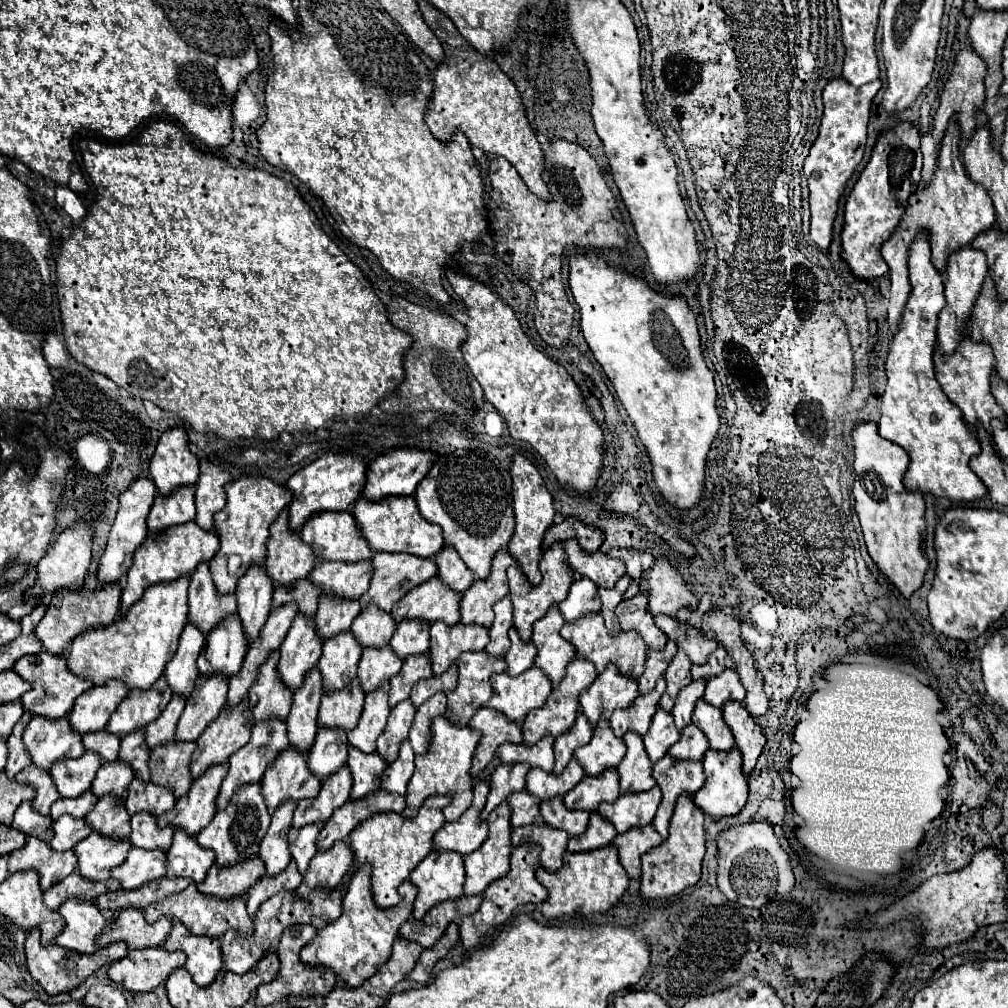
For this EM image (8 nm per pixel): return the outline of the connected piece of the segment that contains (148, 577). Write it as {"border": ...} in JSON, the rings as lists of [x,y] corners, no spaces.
{"border":[[[190,521],[186,525],[176,525],[170,527],[154,537],[146,537],[144,543],[134,551],[134,563],[126,573],[126,583],[124,583],[124,591],[122,591],[122,607],[120,611],[128,611],[130,605],[134,605],[146,587],[154,585],[154,583],[162,583],[162,581],[174,581],[182,575],[192,575],[194,567],[200,561],[212,559],[214,551],[218,551],[218,533],[214,529],[206,531],[202,527],[198,527],[196,521]]]}

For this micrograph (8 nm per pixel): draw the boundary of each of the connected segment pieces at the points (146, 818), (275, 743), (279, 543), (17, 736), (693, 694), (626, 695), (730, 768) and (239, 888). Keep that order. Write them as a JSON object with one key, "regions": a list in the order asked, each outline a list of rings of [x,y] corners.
{"regions":[[[[136,813],[132,817],[132,845],[142,847],[142,849],[152,849],[152,847],[162,847],[170,849],[172,843],[172,825],[168,823],[164,829],[158,827],[158,819],[150,813]]],[[[270,719],[270,721],[258,721],[252,725],[252,737],[250,737],[250,743],[246,743],[244,747],[240,747],[230,759],[230,769],[228,769],[228,775],[226,779],[222,781],[222,787],[220,787],[220,795],[218,795],[218,809],[226,807],[226,803],[230,801],[230,797],[234,795],[234,791],[244,785],[244,783],[258,783],[264,775],[264,771],[268,769],[268,765],[276,759],[276,755],[286,749],[290,745],[288,741],[288,735],[286,735],[286,723],[282,719]]],[[[282,509],[270,527],[270,541],[266,553],[266,571],[274,585],[290,585],[306,577],[314,569],[314,551],[306,547],[300,533],[290,531],[288,509]]],[[[24,709],[22,719],[14,727],[12,735],[8,737],[8,765],[6,765],[6,775],[10,779],[14,779],[18,771],[22,771],[24,767],[28,767],[32,763],[32,759],[30,759],[30,755],[28,755],[24,743],[22,743],[22,733],[24,733],[26,725],[30,723],[30,719],[32,719],[32,713]]],[[[698,679],[698,681],[692,681],[688,687],[680,689],[680,693],[676,697],[676,703],[672,707],[672,715],[674,715],[678,731],[690,723],[694,705],[704,695],[704,687],[706,687],[706,679]]],[[[610,663],[594,683],[582,691],[580,705],[584,715],[592,725],[598,723],[600,717],[610,719],[616,707],[628,707],[632,699],[638,695],[636,679],[630,679],[620,673],[620,669]]],[[[734,747],[730,751],[712,751],[712,749],[708,749],[702,763],[704,763],[704,771],[706,771],[706,783],[694,795],[696,805],[704,813],[708,813],[712,819],[736,815],[744,807],[746,797],[748,797],[748,779],[742,773],[742,753],[738,751],[738,747]]],[[[260,855],[244,859],[232,867],[218,867],[216,863],[206,873],[206,879],[198,885],[198,889],[212,897],[234,897],[244,893],[258,875],[264,875],[264,861]]]]}

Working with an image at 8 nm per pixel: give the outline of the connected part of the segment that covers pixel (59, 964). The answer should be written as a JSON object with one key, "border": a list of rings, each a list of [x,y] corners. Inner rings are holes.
{"border":[[[34,927],[28,933],[28,937],[26,937],[26,963],[28,963],[28,971],[46,989],[48,995],[58,995],[58,993],[64,993],[64,991],[72,991],[88,975],[98,971],[102,965],[112,963],[116,959],[122,959],[122,957],[126,957],[126,953],[128,953],[128,947],[122,941],[110,943],[108,947],[102,947],[96,953],[90,953],[90,955],[82,955],[78,951],[70,951],[70,949],[56,947],[56,945],[42,945],[40,943],[40,929],[38,927]]]}

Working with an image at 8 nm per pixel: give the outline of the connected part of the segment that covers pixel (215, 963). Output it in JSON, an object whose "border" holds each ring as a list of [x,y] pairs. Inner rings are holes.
{"border":[[[180,921],[174,923],[170,935],[164,943],[166,951],[184,951],[188,955],[186,959],[186,971],[192,975],[194,983],[200,987],[208,987],[222,969],[222,951],[220,951],[220,939],[204,937],[204,935],[192,935]]]}

